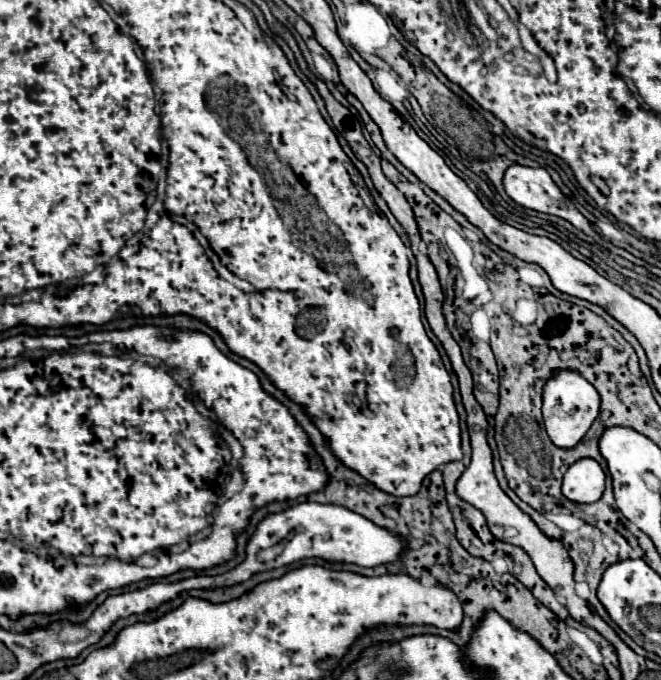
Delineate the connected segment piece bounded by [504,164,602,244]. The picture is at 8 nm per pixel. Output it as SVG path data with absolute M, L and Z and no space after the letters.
M512 164L506 172L504 172L504 190L506 194L518 202L520 206L524 208L532 208L536 212L544 212L544 214L554 214L558 218L564 218L568 220L570 224L574 224L578 230L582 230L584 234L592 236L598 244L602 242L602 238L592 230L590 222L574 208L574 204L562 194L562 190L554 184L554 180L550 178L550 174L544 170L544 168L526 168L526 166L520 166L520 164Z

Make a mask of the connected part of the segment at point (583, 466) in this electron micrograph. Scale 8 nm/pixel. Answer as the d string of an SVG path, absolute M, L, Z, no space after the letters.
M592 458L574 462L564 474L562 492L568 500L578 504L590 504L602 498L604 492L604 470Z

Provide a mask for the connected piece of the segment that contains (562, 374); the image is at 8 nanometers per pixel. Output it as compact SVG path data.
M554 370L552 378L546 380L544 384L542 400L544 400L542 416L544 416L546 432L550 440L560 448L576 446L584 438L584 434L592 426L600 410L598 390L580 372L574 372L574 370Z

